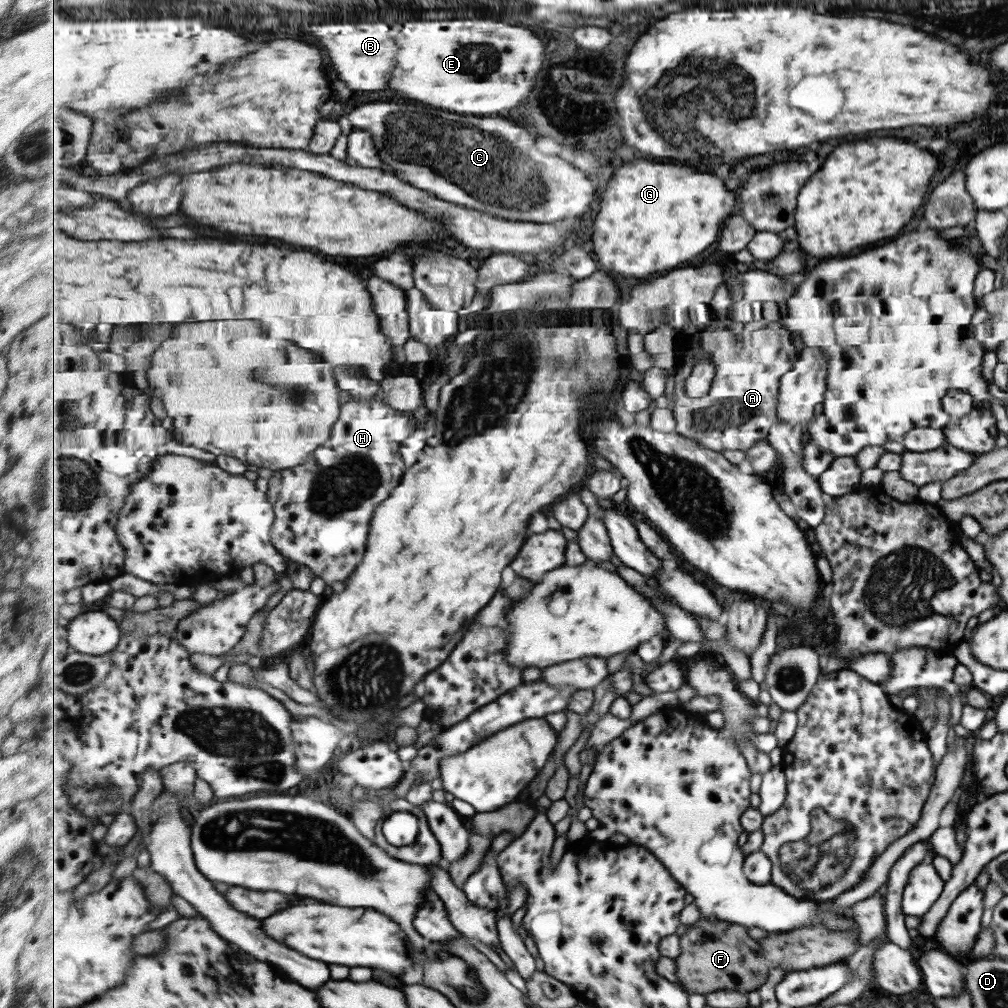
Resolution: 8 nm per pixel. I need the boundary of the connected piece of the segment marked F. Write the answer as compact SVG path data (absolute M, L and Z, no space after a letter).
M702 916L680 936L682 956L676 959L680 983L690 994L706 996L714 991L759 991L767 982L769 966L761 942L751 938L749 927L719 917Z

